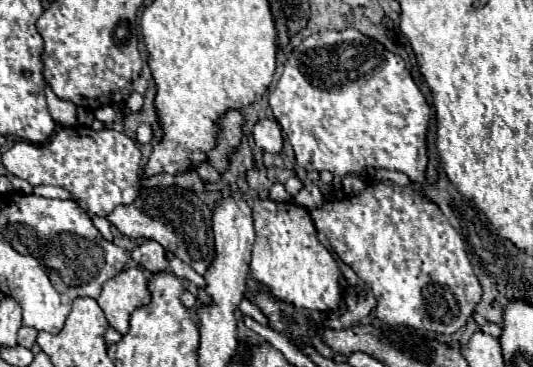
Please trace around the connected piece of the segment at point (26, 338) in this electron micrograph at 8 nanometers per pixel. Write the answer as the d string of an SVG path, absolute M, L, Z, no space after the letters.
M25 326L19 330L19 336L17 336L17 340L23 348L31 348L35 344L35 338L37 338L37 330L35 328L25 328Z

